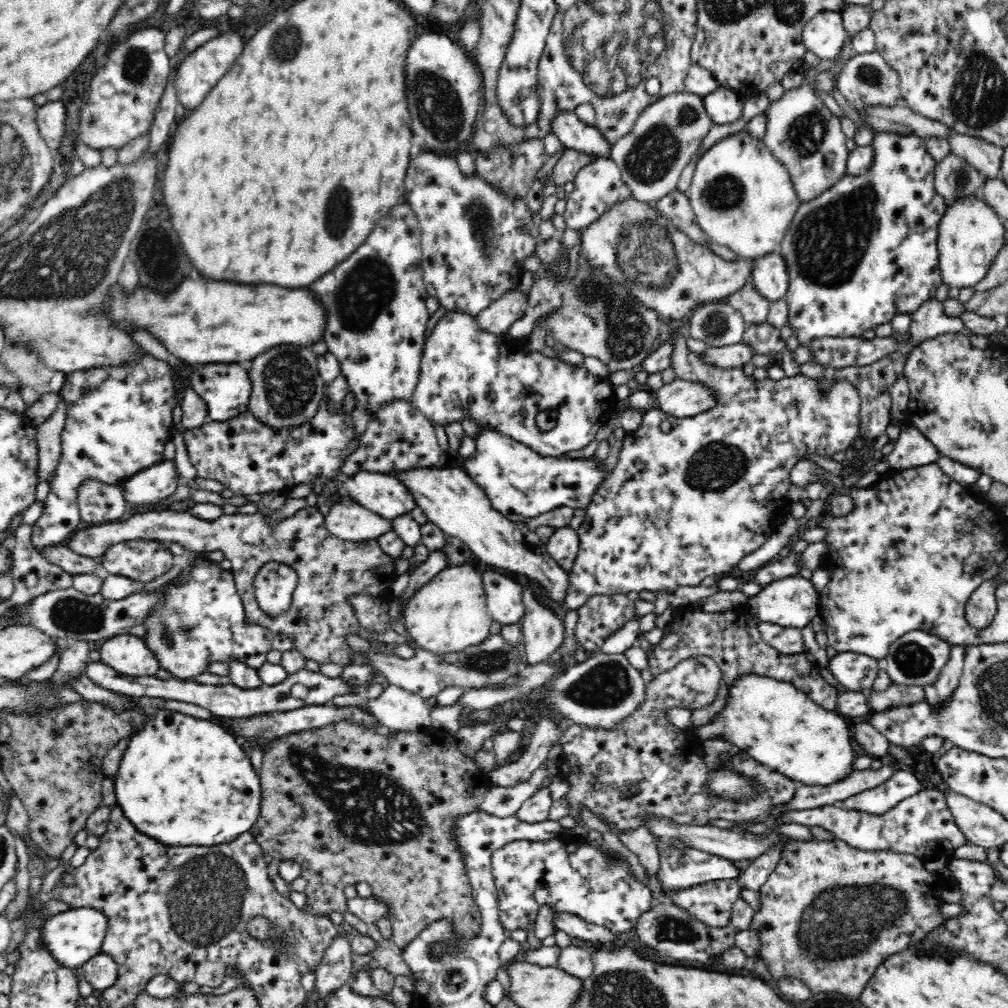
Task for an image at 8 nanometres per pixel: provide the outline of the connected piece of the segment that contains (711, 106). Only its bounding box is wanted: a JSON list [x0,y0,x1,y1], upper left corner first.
[703,87,745,125]

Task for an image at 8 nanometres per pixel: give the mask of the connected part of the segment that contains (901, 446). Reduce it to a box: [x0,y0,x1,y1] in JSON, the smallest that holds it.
[883,425,940,469]

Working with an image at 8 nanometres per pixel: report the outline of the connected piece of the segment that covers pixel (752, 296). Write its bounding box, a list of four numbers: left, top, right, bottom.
[728,280,771,324]

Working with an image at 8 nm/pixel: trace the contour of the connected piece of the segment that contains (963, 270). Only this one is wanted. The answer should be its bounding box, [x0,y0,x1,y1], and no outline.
[938,195,1004,288]

